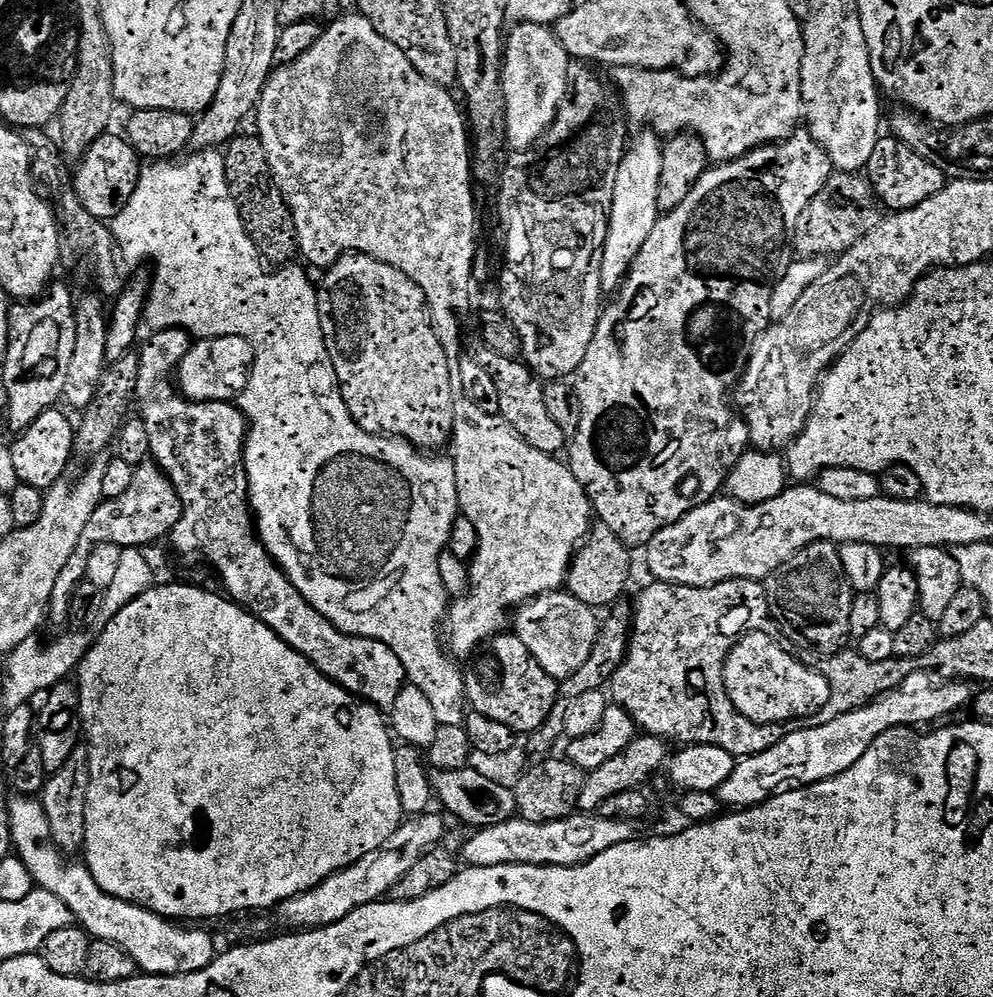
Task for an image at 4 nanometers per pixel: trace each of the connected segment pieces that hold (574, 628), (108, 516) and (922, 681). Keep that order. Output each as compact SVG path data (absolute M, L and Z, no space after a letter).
M557 590L551 593L550 599L547 595L537 596L523 605L515 616L514 635L523 642L526 650L530 650L538 666L542 666L545 674L553 680L559 682L566 679L578 670L578 666L582 666L582 662L586 662L586 658L590 658L590 650L594 646L598 631L597 617L592 617L595 615L572 599L567 591Z
M145 462L135 469L133 481L126 494L113 500L104 500L90 514L90 522L86 522L86 530L82 530L82 538L78 538L78 546L72 551L55 573L52 584L52 596L47 597L48 616L56 624L64 624L68 620L68 611L72 608L72 595L76 587L87 577L87 559L96 546L112 543L120 549L143 549L144 544L152 544L171 533L172 528L180 521L180 499L174 486L166 478L166 474L154 462Z
M911 672L893 692L879 696L865 708L859 708L850 714L842 714L838 718L834 718L834 722L826 722L822 726L813 728L801 726L797 732L796 729L789 731L788 736L782 738L782 742L778 742L778 746L770 746L770 750L766 750L762 754L737 759L730 778L726 778L726 782L722 782L718 789L720 803L728 810L747 810L755 808L757 804L765 804L767 800L780 795L781 792L834 778L846 770L850 770L850 766L854 766L854 762L858 762L858 758L862 758L862 754L866 754L869 746L886 730L928 724L938 716L946 715L959 704L971 705L974 700L972 688L973 685L968 682L937 682L927 672Z

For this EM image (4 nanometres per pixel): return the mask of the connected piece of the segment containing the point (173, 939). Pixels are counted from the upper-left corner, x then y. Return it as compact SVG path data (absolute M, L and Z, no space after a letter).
M17 795L15 799L11 801L8 805L8 813L10 814L10 826L12 827L12 847L14 849L15 855L24 863L26 870L32 875L32 882L36 888L45 888L50 894L54 894L54 898L62 898L62 902L66 902L66 906L69 910L72 911L72 919L75 921L79 927L83 928L84 931L88 933L92 940L105 940L106 942L114 942L114 946L118 946L124 953L131 958L132 961L136 963L137 969L141 973L150 975L150 976L185 976L186 974L194 974L198 970L202 970L206 966L210 966L213 960L216 959L218 953L216 950L216 942L213 936L213 933L203 932L203 927L200 926L185 926L180 922L173 922L168 919L166 916L159 916L154 914L150 910L145 908L139 908L137 904L131 904L125 900L119 900L114 898L110 894L106 894L103 890L100 889L98 884L94 882L94 878L90 874L87 864L81 862L79 859L76 860L67 860L62 853L59 852L57 845L52 841L52 831L48 825L48 819L46 818L46 810L44 809L43 804L40 803L39 799L33 798L31 796L21 796Z

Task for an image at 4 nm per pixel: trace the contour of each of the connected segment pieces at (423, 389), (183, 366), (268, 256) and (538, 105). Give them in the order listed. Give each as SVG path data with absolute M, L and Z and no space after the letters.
M349 254L340 257L331 268L323 273L324 281L318 284L317 302L318 314L322 326L322 334L326 342L326 350L330 354L330 362L334 366L336 383L340 386L340 397L344 399L344 405L348 413L352 415L352 421L360 427L363 432L369 434L387 434L392 438L399 438L407 442L417 450L440 450L452 439L452 428L454 427L454 404L451 402L450 367L447 365L446 354L438 337L432 329L429 321L429 310L424 299L424 291L418 287L408 276L402 274L394 266L382 262L372 254Z
M246 337L204 338L191 345L188 353L175 369L174 376L177 381L180 379L179 391L185 400L197 404L232 402L235 401L235 396L236 399L243 397L252 375L252 362L252 346Z
M244 135L233 136L223 153L228 189L240 211L244 228L248 231L248 236L254 242L261 257L272 266L291 265L298 256L296 227L292 221L292 215L287 202L280 194L280 189L272 182L272 173L268 171L266 150L262 146L259 135Z
M520 22L513 28L515 29L509 34L509 36L507 33L502 51L501 96L504 97L504 135L505 141L510 148L513 147L516 150L524 150L530 147L540 136L543 137L547 133L549 125L551 125L555 120L558 104L561 102L562 94L565 92L565 88L568 85L569 65L567 53L556 40L555 33L549 27L540 24Z

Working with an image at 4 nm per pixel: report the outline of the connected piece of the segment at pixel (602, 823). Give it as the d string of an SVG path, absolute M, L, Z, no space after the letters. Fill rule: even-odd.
M573 814L558 822L535 824L519 818L498 826L473 831L464 844L463 863L469 868L489 868L507 864L544 864L548 868L572 868L584 864L614 846L637 835L637 825L630 820L610 820L598 814Z

